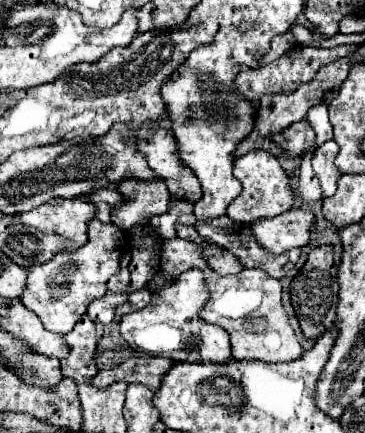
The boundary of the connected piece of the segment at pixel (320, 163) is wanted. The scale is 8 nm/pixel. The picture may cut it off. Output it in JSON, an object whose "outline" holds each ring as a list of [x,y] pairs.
{"outline":[[[328,140],[314,152],[314,158],[312,158],[312,168],[314,168],[316,178],[320,180],[322,198],[330,198],[336,192],[336,182],[342,176],[334,168],[336,152],[338,152],[338,144],[334,140]]]}

